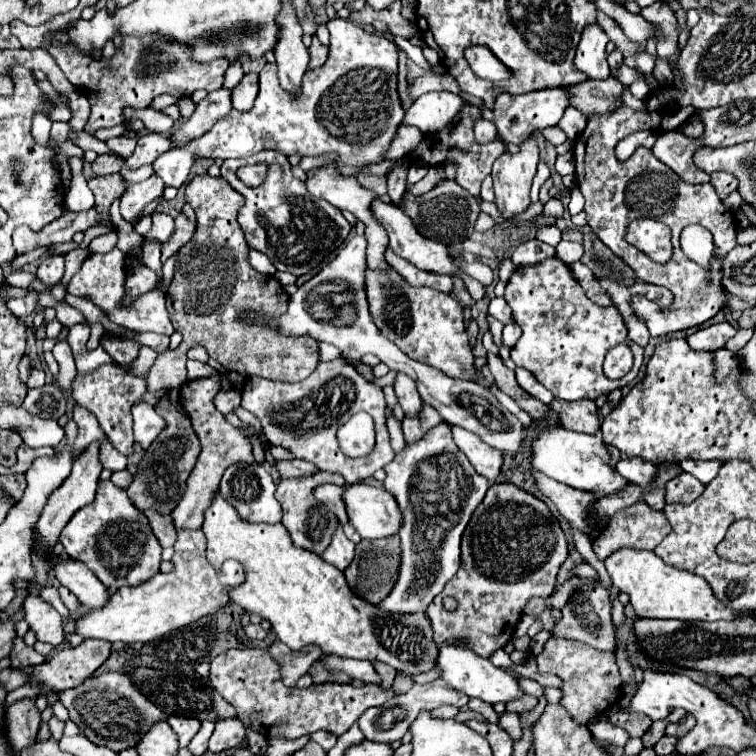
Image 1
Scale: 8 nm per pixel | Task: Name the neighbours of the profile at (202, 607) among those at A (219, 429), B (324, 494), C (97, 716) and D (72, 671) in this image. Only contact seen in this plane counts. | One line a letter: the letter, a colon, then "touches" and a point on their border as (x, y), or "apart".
A: touches (189, 529)
B: apart
C: apart
D: touches (99, 639)

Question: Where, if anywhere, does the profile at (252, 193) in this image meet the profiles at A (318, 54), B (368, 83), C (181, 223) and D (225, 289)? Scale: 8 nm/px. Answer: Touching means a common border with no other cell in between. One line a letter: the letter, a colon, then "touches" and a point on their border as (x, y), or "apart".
A: apart
B: touches (259, 152)
C: apart
D: touches (238, 209)

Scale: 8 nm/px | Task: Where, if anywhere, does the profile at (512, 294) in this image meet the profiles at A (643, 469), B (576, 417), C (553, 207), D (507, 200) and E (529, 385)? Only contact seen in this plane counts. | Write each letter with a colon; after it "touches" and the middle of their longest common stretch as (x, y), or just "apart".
A: apart
B: touches (575, 400)
C: apart
D: apart
E: touches (537, 380)

